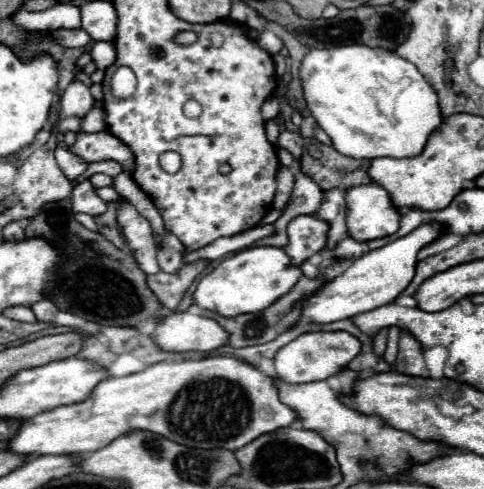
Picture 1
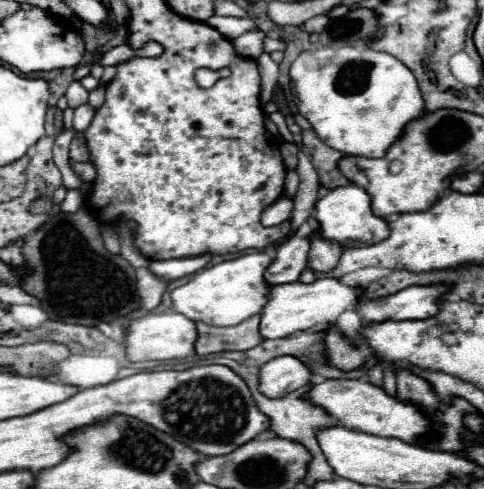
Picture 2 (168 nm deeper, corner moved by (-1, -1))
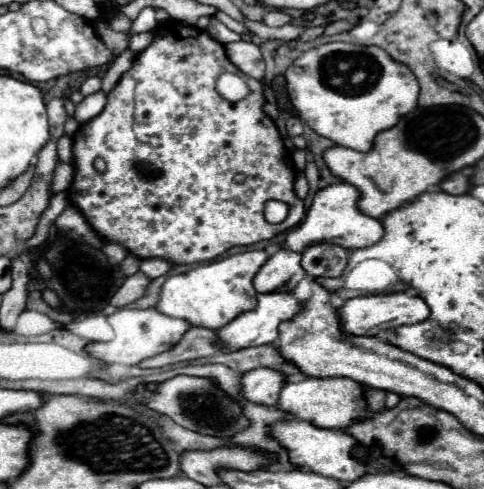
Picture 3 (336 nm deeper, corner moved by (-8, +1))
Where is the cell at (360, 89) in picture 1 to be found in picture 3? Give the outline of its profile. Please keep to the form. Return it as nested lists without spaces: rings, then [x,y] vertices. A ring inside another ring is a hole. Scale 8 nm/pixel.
[[[330,42],[318,48],[312,48],[298,56],[294,64],[286,70],[286,90],[297,115],[306,126],[316,134],[332,140],[338,146],[366,152],[372,148],[372,140],[378,132],[392,128],[404,114],[416,108],[418,100],[418,82],[408,66],[392,60],[378,46],[356,46],[346,42]]]

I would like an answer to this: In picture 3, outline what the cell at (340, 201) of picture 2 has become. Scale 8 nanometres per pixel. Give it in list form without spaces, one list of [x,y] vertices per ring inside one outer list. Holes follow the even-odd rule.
[[[346,182],[330,184],[322,190],[318,190],[312,200],[310,210],[306,212],[306,218],[296,228],[288,230],[282,248],[294,250],[294,252],[304,252],[308,246],[318,244],[318,242],[336,244],[342,248],[366,248],[366,246],[376,244],[382,238],[384,228],[382,228],[380,220],[370,218],[358,210],[358,198],[360,198],[358,190]]]

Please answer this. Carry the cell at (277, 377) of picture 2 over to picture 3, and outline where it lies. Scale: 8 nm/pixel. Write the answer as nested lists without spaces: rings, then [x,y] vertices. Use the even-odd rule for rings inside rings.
[[[256,368],[240,378],[240,386],[240,396],[244,400],[272,408],[284,386],[284,376],[270,368]]]

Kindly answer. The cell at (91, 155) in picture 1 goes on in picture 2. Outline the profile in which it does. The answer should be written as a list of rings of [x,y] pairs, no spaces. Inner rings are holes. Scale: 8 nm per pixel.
[[[75,132],[75,138],[73,138],[71,148],[69,148],[69,158],[73,162],[91,162],[89,160],[89,148],[87,148],[85,136],[81,132]]]

